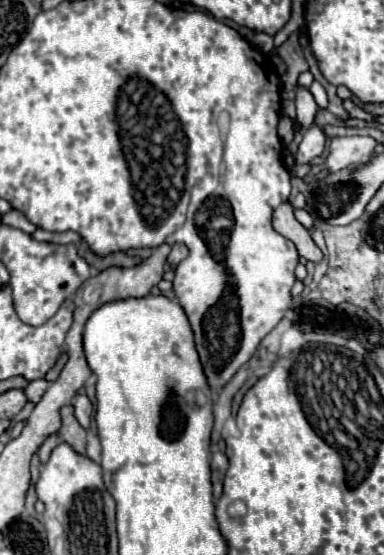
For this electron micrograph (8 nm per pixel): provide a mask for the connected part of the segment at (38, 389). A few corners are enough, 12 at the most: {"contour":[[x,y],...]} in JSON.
{"contour":[[31,380],[25,388],[29,402],[37,404],[45,394],[47,380]]}

